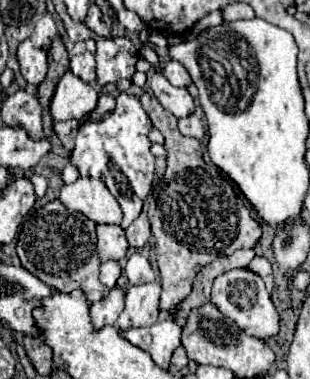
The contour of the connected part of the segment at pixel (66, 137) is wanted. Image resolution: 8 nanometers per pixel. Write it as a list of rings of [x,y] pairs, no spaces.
[[[76,119],[54,123],[54,133],[58,135],[60,143],[62,143],[62,145],[64,145],[64,149],[68,149],[68,151],[72,151],[72,147],[74,147],[76,131],[78,131],[78,121],[76,121]]]

